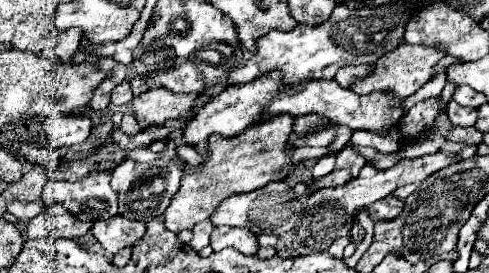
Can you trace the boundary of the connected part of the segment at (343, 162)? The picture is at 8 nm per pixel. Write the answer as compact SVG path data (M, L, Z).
M345 146L343 150L337 152L337 164L335 170L327 176L323 176L321 180L313 180L311 186L315 188L333 188L333 186L341 186L349 180L355 178L355 174L359 174L359 170L365 166L365 158L361 154L357 154L355 146Z

